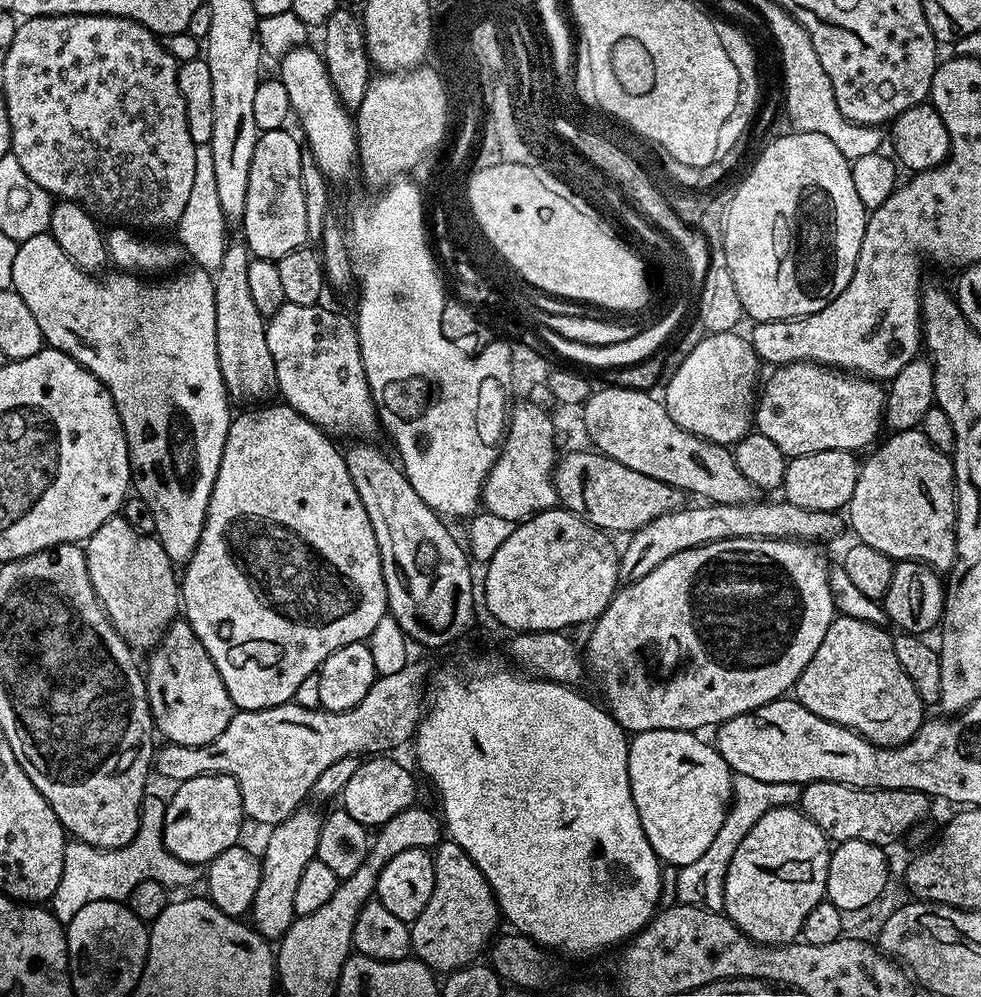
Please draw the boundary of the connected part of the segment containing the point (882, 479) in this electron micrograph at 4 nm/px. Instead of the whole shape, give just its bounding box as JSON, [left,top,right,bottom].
[846,430,956,570]

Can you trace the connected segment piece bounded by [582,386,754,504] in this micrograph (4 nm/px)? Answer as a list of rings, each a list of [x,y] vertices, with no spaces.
[[[598,387],[582,405],[584,411],[584,428],[592,439],[591,447],[604,456],[622,462],[622,466],[630,466],[630,470],[638,470],[638,474],[646,474],[650,478],[658,478],[658,482],[666,482],[671,488],[681,493],[693,492],[704,502],[714,504],[747,504],[753,499],[754,489],[750,478],[742,474],[736,465],[736,457],[723,444],[704,440],[694,433],[680,429],[677,422],[667,414],[663,403],[655,400],[655,395],[629,388]]]

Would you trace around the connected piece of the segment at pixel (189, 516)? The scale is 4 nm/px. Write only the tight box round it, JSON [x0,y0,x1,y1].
[11,234,234,565]

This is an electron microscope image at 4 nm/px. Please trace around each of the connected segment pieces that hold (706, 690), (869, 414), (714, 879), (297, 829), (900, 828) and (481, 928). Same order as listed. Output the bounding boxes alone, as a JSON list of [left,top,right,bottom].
[[586,536,838,734],[754,360,886,457],[676,775,794,912],[250,806,322,942],[798,780,930,846],[410,843,502,974]]

